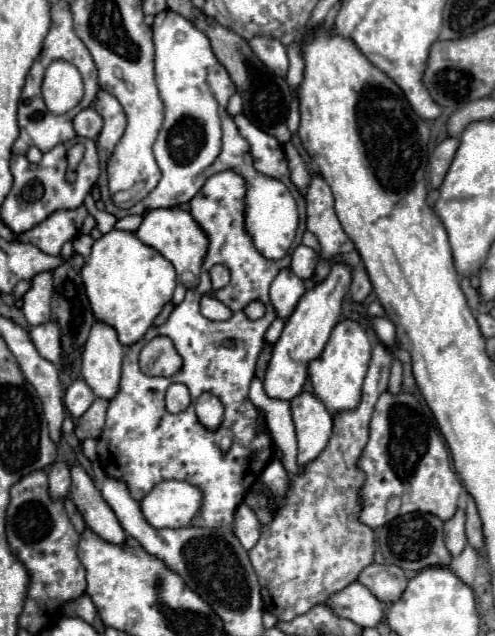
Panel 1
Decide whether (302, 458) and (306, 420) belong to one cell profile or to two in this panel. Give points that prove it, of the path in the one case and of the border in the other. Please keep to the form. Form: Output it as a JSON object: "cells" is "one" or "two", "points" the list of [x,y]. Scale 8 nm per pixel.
{"cells":"one","points":[[307,454],[312,430]]}

